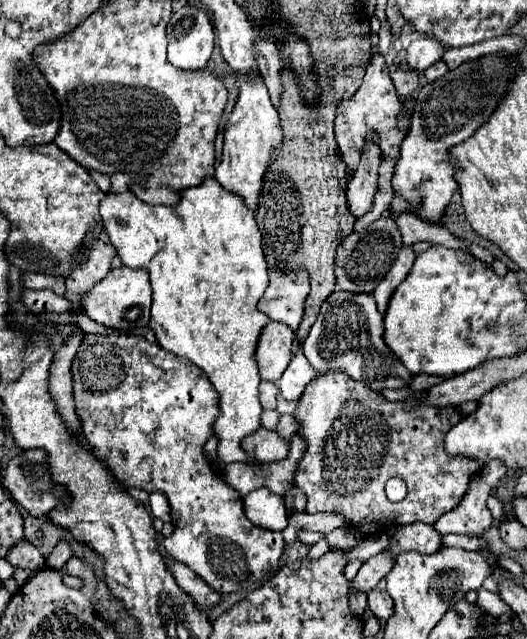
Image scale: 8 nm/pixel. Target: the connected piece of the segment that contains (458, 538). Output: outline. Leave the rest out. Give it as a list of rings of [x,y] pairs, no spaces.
[[[442,535],[442,541],[448,547],[460,547],[466,551],[478,551],[487,548],[487,543],[482,537],[468,537],[468,535]]]

